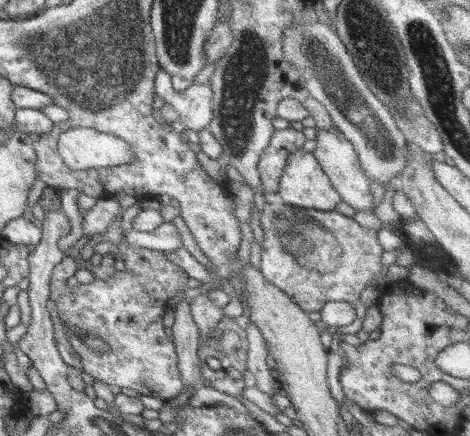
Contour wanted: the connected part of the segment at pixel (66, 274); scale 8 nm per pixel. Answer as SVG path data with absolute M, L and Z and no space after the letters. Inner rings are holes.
M128 245L128 253L134 255L122 257L124 271L109 273L104 280L94 278L72 290L65 287L65 282L73 278L74 263L70 256L64 256L52 271L49 298L70 332L68 343L80 359L80 372L108 386L126 387L166 402L181 392L182 382L173 341L163 325L162 315L166 303L179 293L176 285L182 288L180 292L187 289L188 276L166 260L165 252ZM84 336L98 336L106 344L106 351L94 354L82 342Z

